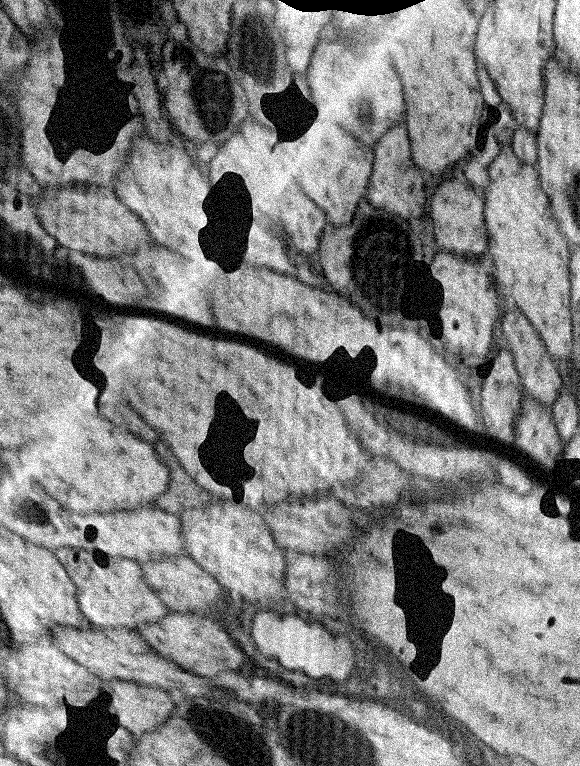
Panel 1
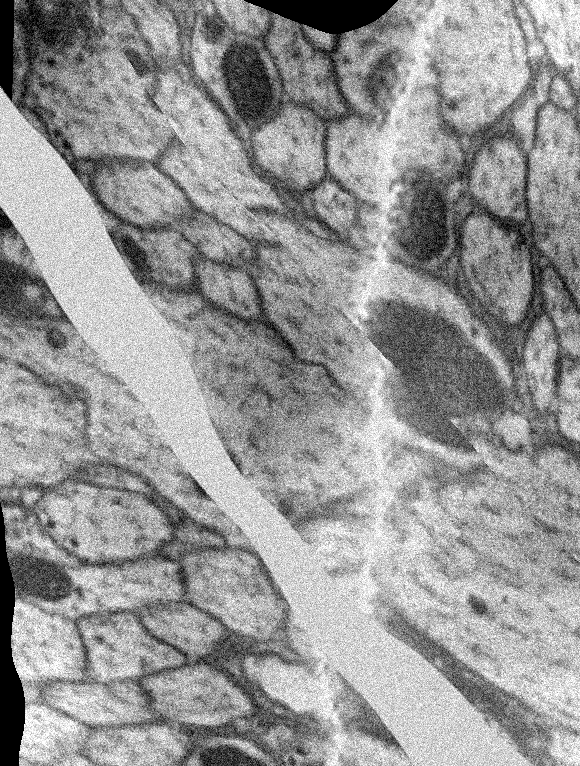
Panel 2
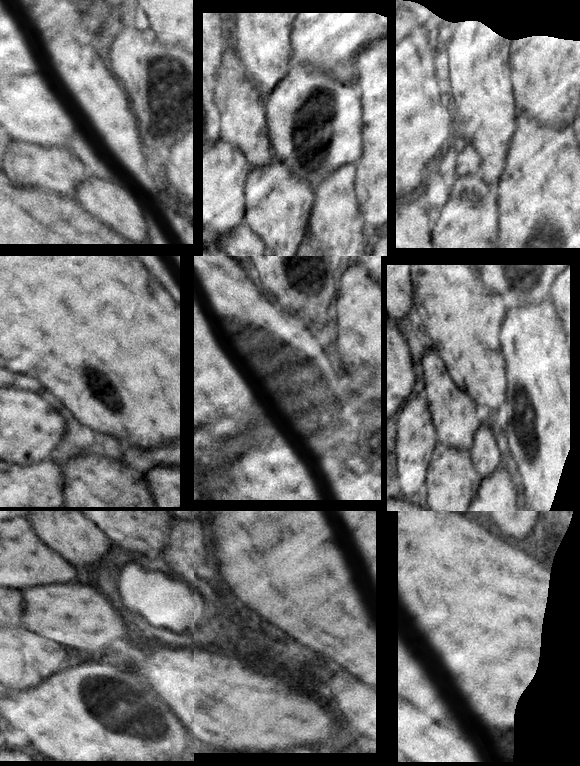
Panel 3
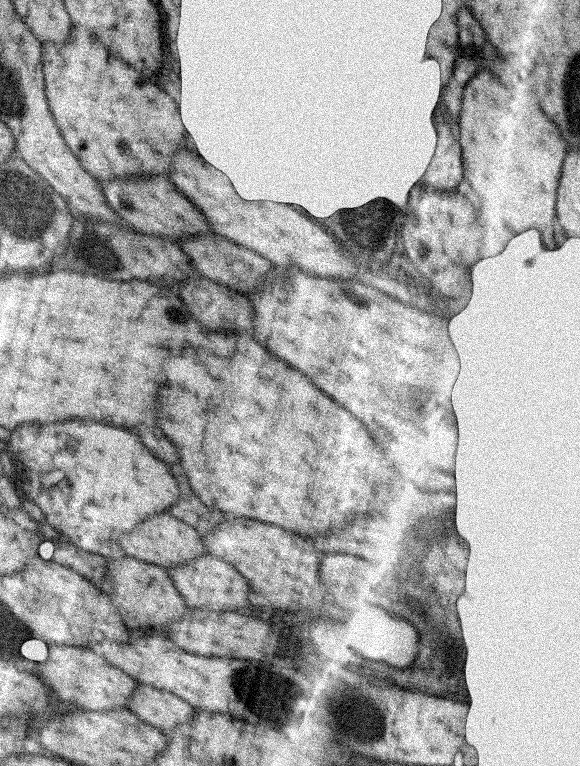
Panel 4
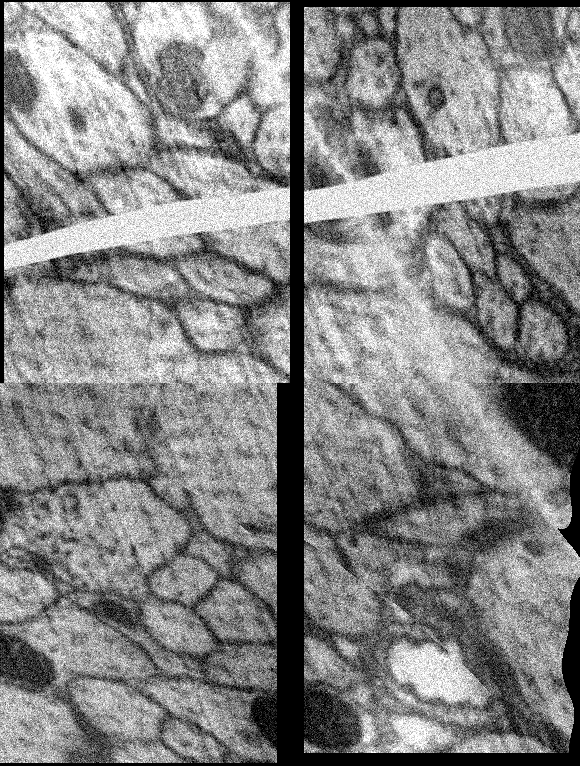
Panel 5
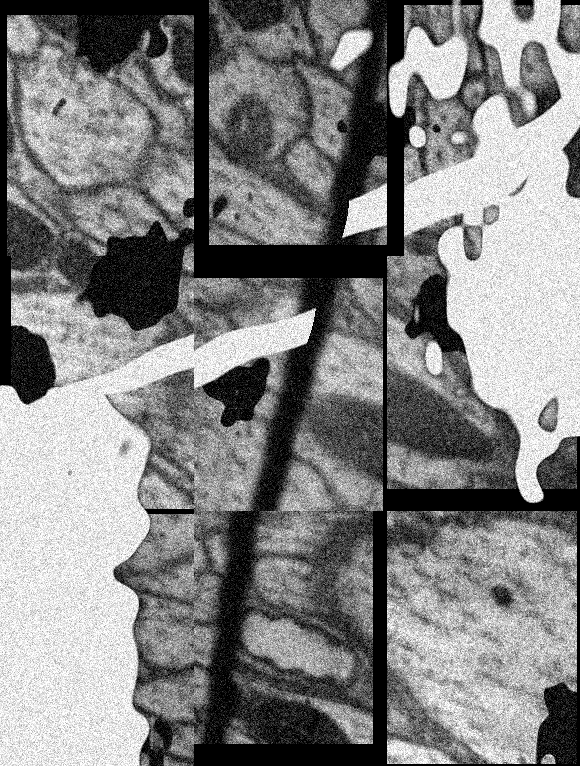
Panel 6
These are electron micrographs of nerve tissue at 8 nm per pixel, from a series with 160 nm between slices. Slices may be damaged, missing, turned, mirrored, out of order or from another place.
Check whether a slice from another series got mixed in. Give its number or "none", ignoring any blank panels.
none

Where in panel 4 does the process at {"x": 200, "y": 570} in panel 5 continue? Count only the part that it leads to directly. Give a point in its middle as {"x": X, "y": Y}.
{"x": 163, "y": 541}

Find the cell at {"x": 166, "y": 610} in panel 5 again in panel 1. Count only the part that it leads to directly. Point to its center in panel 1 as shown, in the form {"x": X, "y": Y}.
{"x": 113, "y": 592}

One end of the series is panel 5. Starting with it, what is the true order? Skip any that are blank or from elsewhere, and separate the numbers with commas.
5, 4, 6, 1, 2, 3

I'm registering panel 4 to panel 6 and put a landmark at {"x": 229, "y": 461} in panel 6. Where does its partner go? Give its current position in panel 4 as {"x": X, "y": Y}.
{"x": 193, "y": 389}

